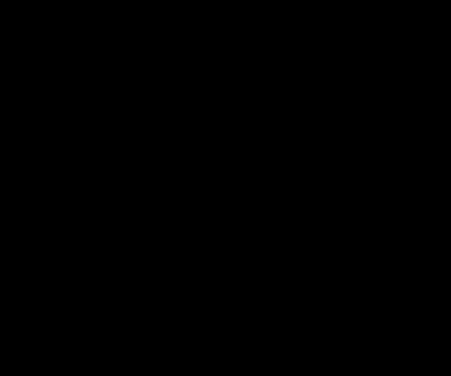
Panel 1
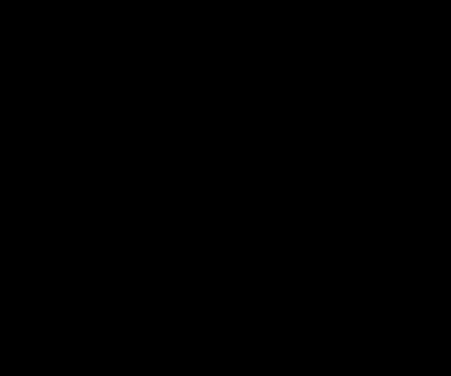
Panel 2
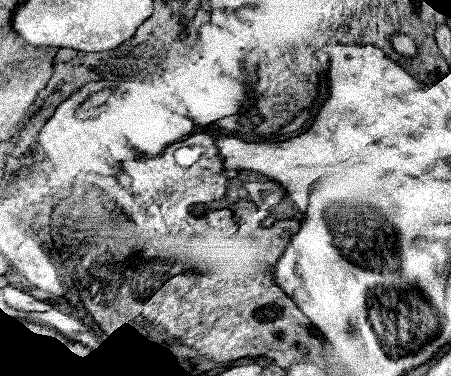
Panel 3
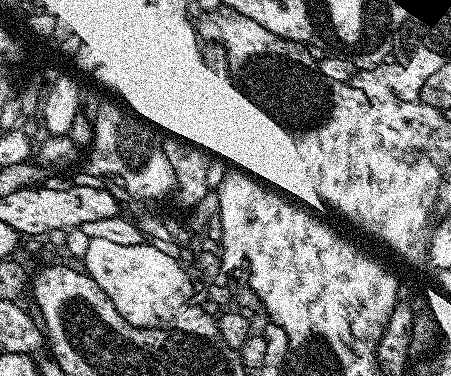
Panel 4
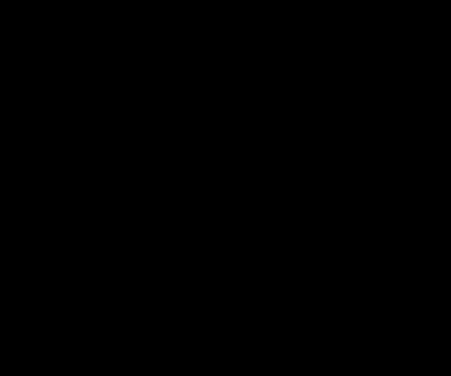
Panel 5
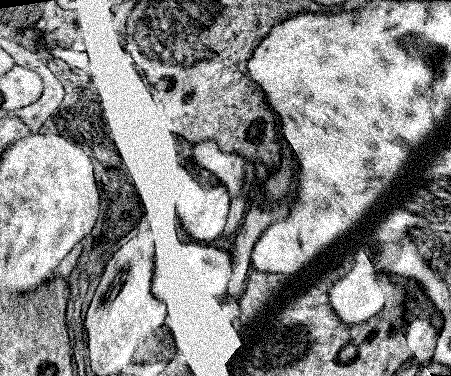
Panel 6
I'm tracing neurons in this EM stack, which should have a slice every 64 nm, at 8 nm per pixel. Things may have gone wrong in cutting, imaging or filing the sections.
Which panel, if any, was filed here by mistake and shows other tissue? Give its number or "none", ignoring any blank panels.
4

